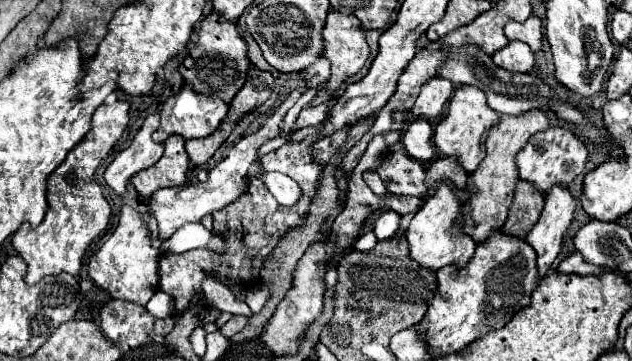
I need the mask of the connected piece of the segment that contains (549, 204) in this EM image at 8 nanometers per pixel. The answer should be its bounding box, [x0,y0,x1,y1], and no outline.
[525,185,575,279]

